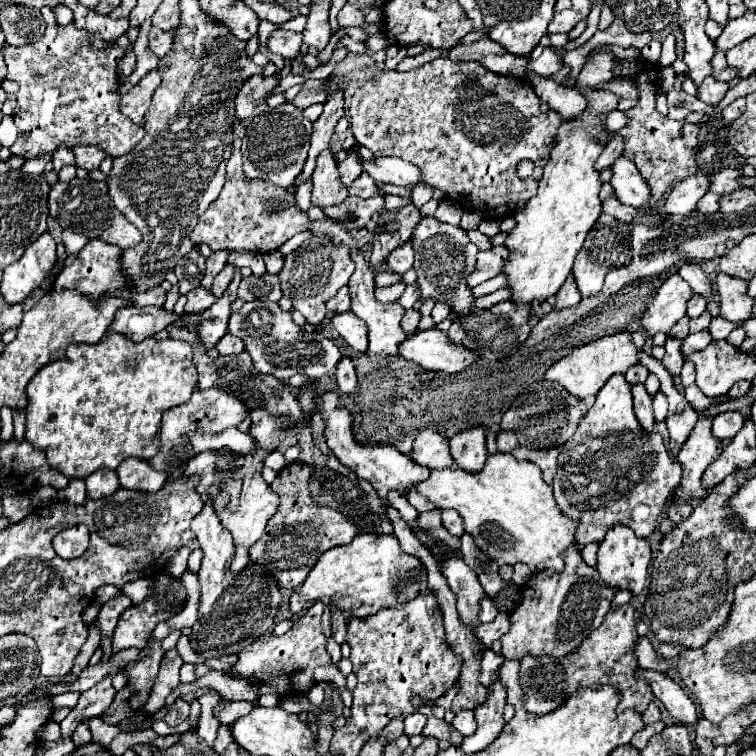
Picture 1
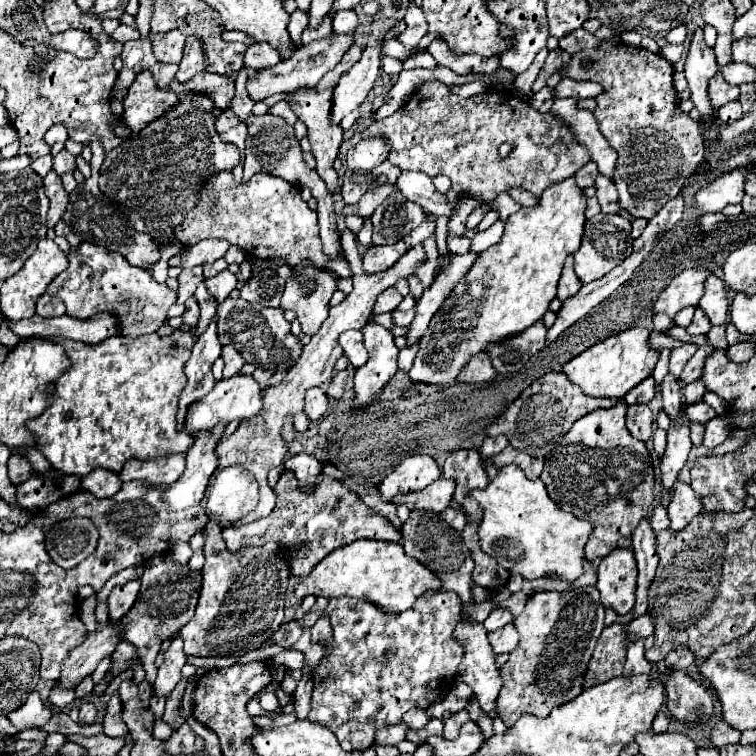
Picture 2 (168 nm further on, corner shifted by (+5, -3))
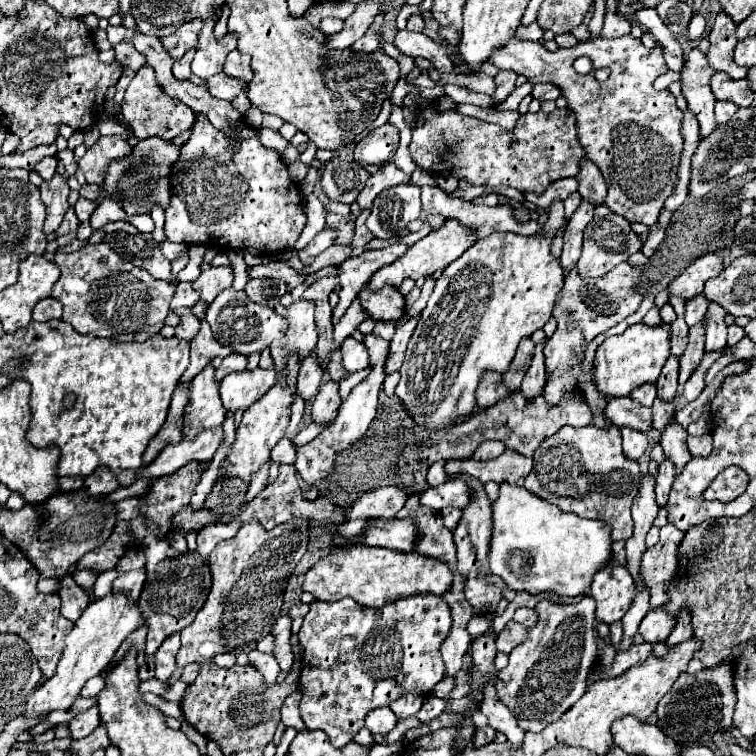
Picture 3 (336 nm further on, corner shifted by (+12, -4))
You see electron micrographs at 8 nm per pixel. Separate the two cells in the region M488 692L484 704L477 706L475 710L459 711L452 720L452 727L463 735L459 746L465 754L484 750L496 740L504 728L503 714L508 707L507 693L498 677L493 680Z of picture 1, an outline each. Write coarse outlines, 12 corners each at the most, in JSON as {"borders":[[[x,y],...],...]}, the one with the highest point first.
{"borders":[[[493,680],[473,710],[475,733],[461,738],[465,754],[484,750],[504,728],[504,684]],[[473,710],[455,713],[452,727],[463,736],[477,729]]]}

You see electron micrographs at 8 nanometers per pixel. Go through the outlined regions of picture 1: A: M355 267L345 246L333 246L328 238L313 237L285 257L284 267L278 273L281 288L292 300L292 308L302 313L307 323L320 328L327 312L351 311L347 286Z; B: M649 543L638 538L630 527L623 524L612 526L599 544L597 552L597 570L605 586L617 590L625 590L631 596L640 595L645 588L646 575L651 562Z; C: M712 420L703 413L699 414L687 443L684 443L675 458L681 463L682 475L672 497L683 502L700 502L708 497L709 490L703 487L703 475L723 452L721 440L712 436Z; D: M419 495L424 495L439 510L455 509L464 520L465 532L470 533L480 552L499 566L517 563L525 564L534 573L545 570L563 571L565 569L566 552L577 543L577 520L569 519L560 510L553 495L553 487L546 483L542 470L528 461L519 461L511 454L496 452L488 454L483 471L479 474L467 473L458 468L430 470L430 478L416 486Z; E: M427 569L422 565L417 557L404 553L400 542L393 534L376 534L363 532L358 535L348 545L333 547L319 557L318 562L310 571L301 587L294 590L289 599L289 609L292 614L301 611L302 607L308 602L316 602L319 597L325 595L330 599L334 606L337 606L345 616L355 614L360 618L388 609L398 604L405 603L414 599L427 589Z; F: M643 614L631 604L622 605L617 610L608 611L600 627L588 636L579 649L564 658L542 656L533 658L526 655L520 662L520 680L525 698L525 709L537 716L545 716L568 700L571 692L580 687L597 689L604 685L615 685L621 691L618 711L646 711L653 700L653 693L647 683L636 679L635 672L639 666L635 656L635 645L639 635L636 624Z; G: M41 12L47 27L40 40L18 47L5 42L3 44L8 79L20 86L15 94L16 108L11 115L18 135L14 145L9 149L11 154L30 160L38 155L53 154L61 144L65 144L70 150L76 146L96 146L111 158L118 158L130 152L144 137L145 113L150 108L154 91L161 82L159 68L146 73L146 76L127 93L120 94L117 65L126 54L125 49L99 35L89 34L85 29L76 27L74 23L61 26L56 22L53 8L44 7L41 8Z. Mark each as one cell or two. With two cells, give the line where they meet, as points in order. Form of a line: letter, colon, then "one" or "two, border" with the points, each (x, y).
A: two, border (346, 286), (343, 286), (325, 303), (327, 311)
B: one
C: one
D: one
E: one
F: one
G: two, border (121, 94), (119, 109), (134, 122), (142, 126)

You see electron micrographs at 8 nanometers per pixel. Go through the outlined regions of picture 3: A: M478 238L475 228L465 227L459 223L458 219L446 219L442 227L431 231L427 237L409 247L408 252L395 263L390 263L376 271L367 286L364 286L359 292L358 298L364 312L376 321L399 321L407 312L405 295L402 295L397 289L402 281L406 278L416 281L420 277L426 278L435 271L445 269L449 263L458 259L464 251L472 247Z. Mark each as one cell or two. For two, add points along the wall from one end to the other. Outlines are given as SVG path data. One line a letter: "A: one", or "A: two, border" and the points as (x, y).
A: two, border (367, 285), (371, 290), (378, 290), (386, 283), (396, 288)

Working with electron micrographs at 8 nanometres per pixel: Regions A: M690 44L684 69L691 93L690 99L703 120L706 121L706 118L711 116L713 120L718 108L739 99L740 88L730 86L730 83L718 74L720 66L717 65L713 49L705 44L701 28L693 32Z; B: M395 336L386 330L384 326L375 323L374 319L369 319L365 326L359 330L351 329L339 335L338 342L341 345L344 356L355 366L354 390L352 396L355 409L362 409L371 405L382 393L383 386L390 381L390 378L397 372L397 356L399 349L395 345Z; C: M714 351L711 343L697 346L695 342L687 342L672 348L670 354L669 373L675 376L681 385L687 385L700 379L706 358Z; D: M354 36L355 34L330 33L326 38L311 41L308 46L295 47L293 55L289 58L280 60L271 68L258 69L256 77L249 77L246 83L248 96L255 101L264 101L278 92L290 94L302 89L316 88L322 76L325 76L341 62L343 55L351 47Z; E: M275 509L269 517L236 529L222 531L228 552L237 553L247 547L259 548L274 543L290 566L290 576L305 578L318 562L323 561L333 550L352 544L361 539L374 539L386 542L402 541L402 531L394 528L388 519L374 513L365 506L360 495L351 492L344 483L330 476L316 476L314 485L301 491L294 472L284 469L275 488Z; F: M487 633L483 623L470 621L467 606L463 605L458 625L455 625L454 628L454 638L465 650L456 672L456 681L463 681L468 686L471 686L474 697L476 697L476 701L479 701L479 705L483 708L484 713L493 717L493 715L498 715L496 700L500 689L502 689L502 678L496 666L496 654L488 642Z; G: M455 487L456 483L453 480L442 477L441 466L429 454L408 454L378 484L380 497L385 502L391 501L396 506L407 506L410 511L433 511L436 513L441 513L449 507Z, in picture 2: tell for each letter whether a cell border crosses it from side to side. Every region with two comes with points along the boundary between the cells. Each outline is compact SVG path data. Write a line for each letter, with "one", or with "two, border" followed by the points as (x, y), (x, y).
A: two, border (717, 73), (707, 82), (706, 89), (708, 102), (714, 111)
B: two, border (361, 329), (363, 345), (368, 357), (356, 369)
C: two, border (698, 346), (684, 364), (678, 378)
D: one
E: one
F: one
G: two, border (441, 477), (439, 476), (421, 489), (398, 493), (389, 500)

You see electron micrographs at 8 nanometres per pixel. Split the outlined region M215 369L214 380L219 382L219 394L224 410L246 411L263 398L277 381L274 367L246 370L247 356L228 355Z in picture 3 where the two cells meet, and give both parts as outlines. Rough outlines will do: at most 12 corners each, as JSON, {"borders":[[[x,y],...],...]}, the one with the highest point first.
{"borders":[[[228,355],[215,369],[214,380],[221,382],[232,372],[244,371],[247,356]],[[274,367],[219,382],[224,410],[246,411],[277,381]]]}

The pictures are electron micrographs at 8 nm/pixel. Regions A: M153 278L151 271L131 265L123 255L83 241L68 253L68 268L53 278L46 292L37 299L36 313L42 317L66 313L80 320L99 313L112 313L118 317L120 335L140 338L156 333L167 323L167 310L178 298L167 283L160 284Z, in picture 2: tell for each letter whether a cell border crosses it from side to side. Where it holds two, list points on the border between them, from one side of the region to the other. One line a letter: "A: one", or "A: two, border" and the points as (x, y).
A: two, border (46, 292), (55, 295), (63, 303), (66, 312)

